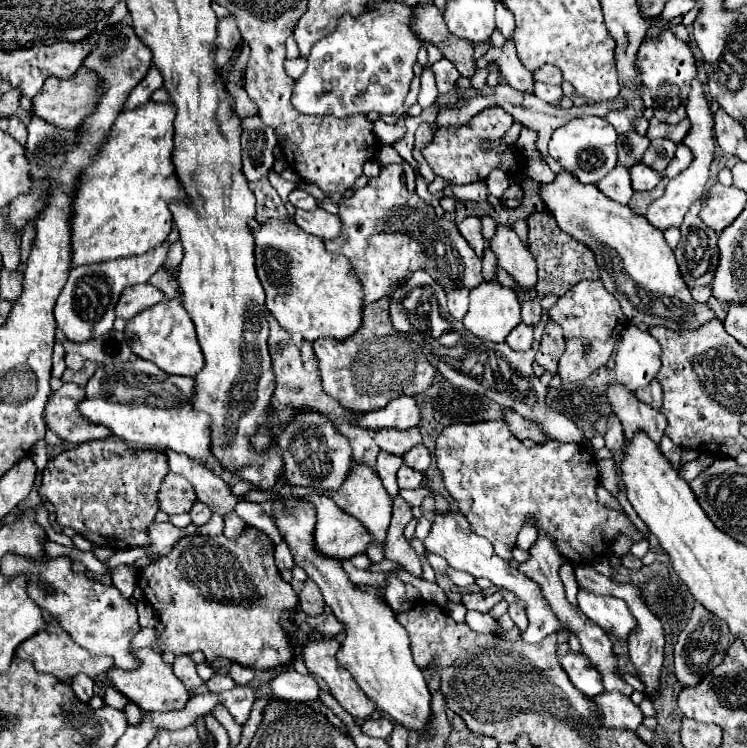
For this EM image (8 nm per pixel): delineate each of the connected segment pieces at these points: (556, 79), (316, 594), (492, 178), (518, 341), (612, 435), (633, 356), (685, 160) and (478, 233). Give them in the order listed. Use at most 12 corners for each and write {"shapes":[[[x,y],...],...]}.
{"shapes":[[[552,65],[534,71],[534,81],[560,85],[562,73]],[[314,581],[298,593],[298,609],[308,615],[324,611],[324,599]],[[492,170],[486,178],[489,192],[501,197],[510,186],[507,173]],[[516,325],[506,343],[514,351],[528,351],[532,345],[532,327]],[[608,417],[604,439],[612,452],[625,441],[621,422]],[[634,325],[620,337],[616,379],[648,385],[660,369],[660,343]],[[686,145],[676,147],[676,155],[666,167],[672,179],[692,163],[694,155]],[[466,217],[458,231],[482,257],[486,245],[480,217]]]}

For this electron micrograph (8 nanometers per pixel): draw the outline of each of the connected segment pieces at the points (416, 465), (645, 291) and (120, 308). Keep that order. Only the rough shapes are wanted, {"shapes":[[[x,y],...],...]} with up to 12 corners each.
{"shapes":[[[414,445],[404,455],[406,465],[426,471],[430,451],[426,445]],[[560,173],[540,195],[594,253],[630,323],[694,331],[674,251],[644,215]],[[150,283],[128,287],[116,305],[116,317],[130,321],[164,293]]]}

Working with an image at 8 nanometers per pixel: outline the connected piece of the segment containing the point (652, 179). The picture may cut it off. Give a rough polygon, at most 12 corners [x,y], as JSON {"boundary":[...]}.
{"boundary":[[636,163],[630,167],[636,191],[654,189],[662,173]]}

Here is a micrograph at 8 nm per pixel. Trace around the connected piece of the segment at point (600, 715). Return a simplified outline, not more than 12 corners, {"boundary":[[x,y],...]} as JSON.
{"boundary":[[596,695],[596,723],[636,731],[644,715],[630,697]]}

